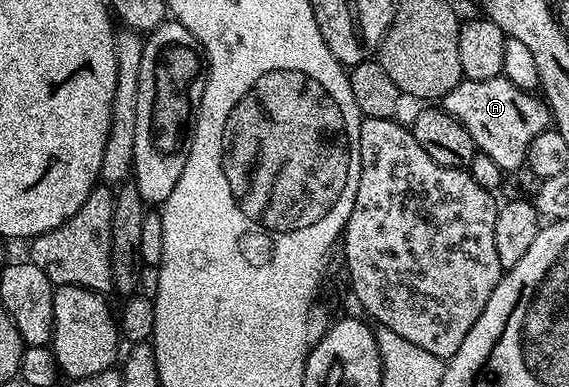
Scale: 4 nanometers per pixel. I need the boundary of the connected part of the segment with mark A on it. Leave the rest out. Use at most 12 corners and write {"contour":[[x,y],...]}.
{"contour":[[504,75],[465,78],[441,106],[507,174],[552,123]]}

